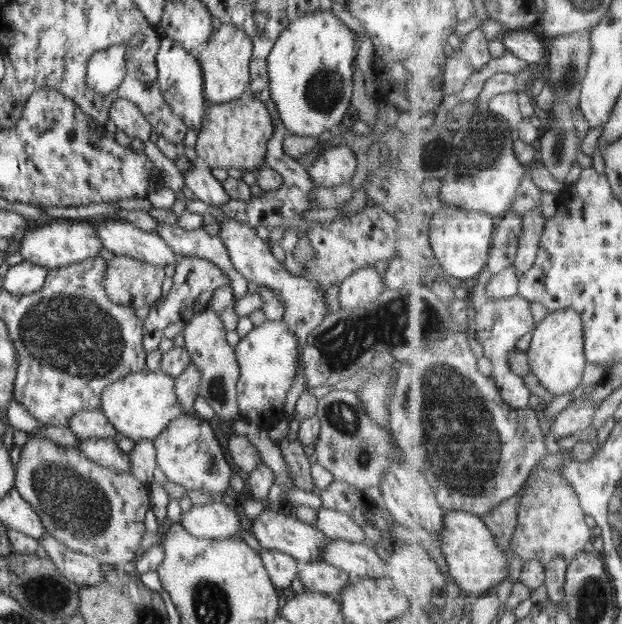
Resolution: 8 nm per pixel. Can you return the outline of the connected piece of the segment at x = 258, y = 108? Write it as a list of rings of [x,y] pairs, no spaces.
[[[247,91],[237,100],[208,106],[203,126],[197,132],[197,157],[210,168],[227,170],[235,167],[254,172],[265,165],[268,140],[273,136],[273,131],[275,125],[266,104]]]

